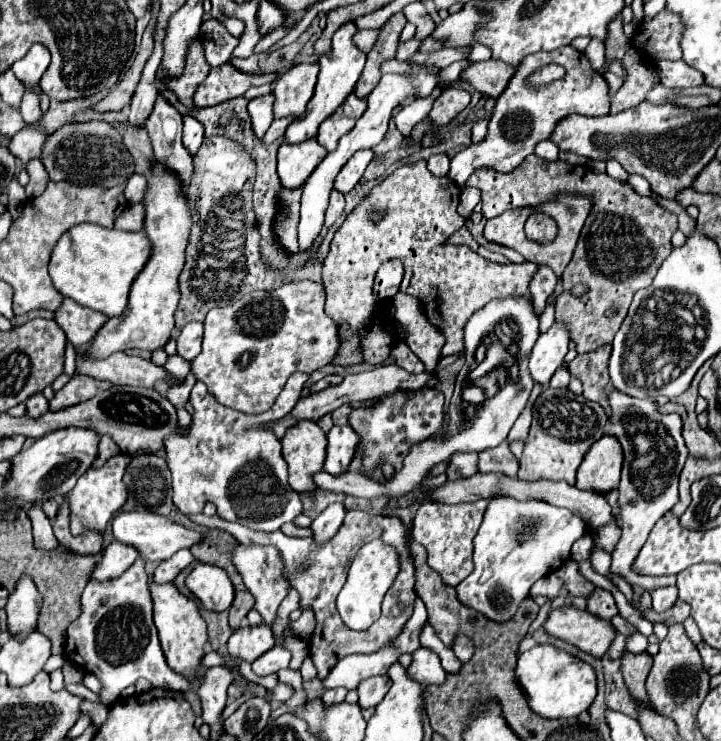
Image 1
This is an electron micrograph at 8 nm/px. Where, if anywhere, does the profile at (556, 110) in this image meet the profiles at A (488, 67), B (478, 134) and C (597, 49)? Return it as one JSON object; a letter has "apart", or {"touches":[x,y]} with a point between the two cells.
{"A":{"touches":[507,83]},"B":{"touches":[486,131]},"C":{"touches":[590,63]}}

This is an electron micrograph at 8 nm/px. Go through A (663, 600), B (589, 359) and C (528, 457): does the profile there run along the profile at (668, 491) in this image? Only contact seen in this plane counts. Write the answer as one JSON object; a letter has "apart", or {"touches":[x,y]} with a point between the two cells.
{"A":{"touches":[663,586]},"B":{"touches":[608,400]},"C":{"touches":[608,424]}}

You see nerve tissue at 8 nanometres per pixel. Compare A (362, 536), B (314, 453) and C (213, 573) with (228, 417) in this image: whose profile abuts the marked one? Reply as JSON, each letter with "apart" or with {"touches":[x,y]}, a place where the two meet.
{"A":{"touches":[246,526]},"B":{"touches":[287,468]},"C":"apart"}

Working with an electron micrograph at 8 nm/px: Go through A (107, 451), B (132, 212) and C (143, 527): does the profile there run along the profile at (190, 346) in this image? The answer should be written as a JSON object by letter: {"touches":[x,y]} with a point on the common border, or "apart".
{"A":"apart","B":"apart","C":"apart"}

